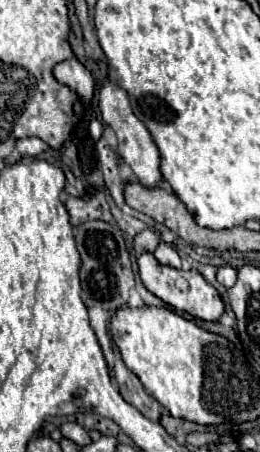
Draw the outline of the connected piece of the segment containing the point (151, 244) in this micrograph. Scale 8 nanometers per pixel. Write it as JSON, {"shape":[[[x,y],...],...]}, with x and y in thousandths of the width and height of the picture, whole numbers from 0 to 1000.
{"shape":[[[554,507],[554,511],[538,511],[523,524],[515,524],[515,560],[523,560],[523,546],[538,551],[538,555],[592,555],[600,551],[600,542],[615,538],[615,529],[608,529],[608,520],[592,515],[592,511],[577,511],[577,507]]]}

